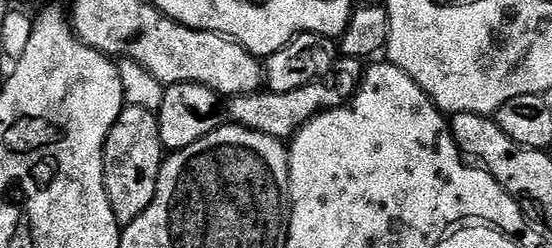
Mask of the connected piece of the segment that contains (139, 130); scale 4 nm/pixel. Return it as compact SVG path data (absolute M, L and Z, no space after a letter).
M124 106L103 146L103 180L113 217L120 225L133 222L149 209L164 158L165 148L159 137L156 112Z

